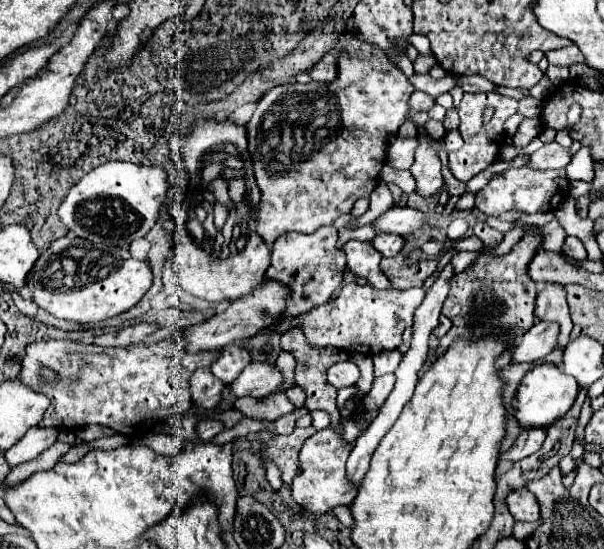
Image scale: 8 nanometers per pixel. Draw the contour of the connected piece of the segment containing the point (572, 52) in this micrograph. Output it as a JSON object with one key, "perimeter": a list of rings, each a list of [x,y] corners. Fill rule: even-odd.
{"perimeter":[[[567,45],[559,51],[549,51],[547,59],[551,65],[561,65],[561,67],[571,67],[575,63],[585,63],[581,51],[575,45]]]}

